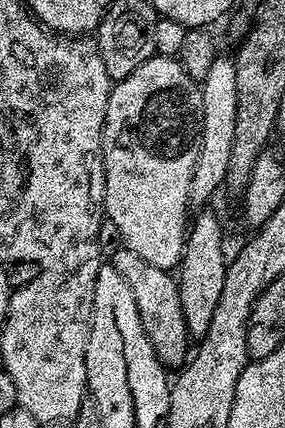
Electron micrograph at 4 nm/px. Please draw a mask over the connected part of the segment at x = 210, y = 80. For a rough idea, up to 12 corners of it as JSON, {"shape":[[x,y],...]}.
{"shape":[[218,54],[205,80],[189,202],[222,191],[235,138],[235,66]]}

